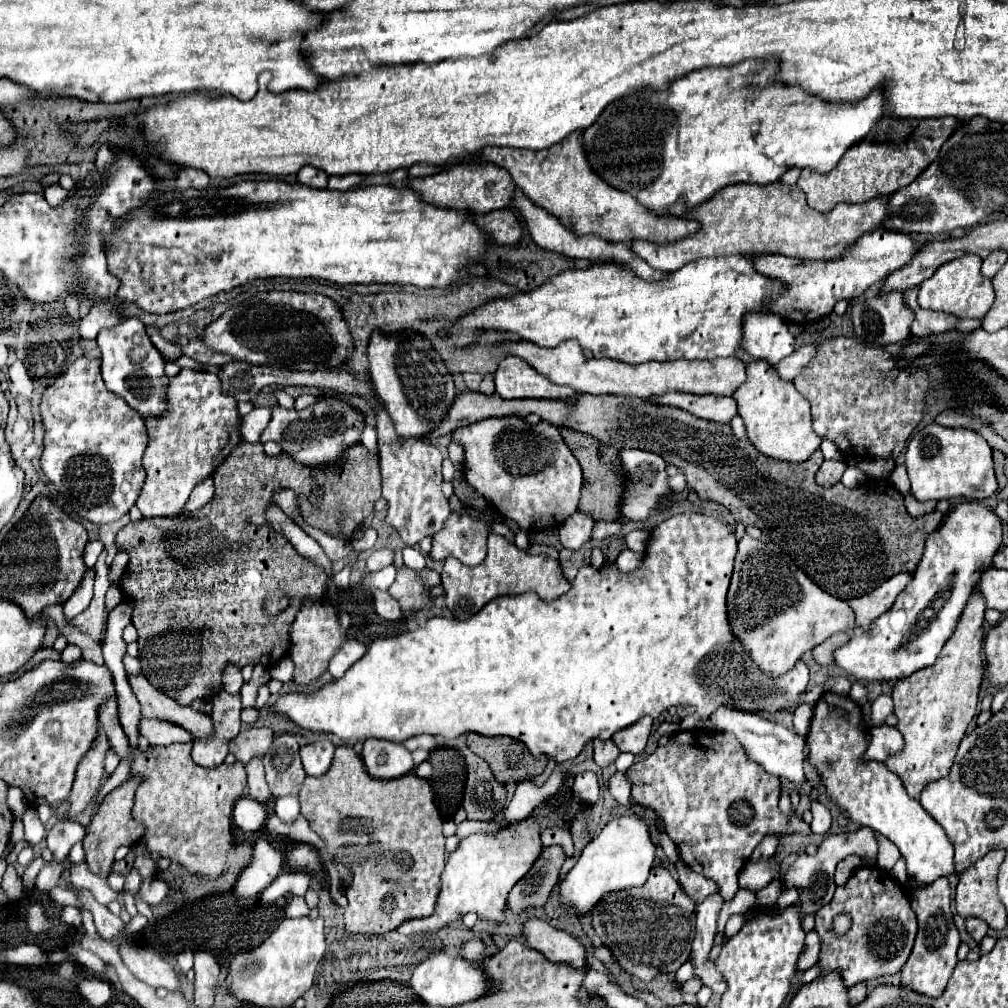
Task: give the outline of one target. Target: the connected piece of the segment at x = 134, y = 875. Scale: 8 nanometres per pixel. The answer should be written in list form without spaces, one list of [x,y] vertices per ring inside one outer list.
[[[131,868],[131,870],[127,872],[127,882],[125,882],[125,888],[127,888],[129,892],[133,892],[133,894],[135,894],[135,898],[137,898],[139,884],[141,884],[141,874],[139,874],[139,870],[137,870],[137,868]]]

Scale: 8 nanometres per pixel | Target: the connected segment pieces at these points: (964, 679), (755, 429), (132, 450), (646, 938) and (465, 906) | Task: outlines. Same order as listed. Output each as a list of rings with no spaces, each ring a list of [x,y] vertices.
[[[973,594],[957,622],[953,636],[945,642],[945,648],[937,656],[935,664],[923,668],[921,672],[913,672],[913,676],[905,680],[897,680],[893,686],[897,730],[905,738],[905,748],[891,756],[885,764],[901,776],[911,798],[919,800],[925,784],[945,778],[953,766],[959,742],[977,714],[983,674],[983,612],[983,598]]]
[[[769,362],[747,364],[747,380],[741,384],[741,388],[737,388],[733,398],[737,400],[747,436],[761,454],[773,460],[805,462],[819,448],[821,438],[811,428],[809,402],[791,382],[781,380]]]
[[[77,358],[65,374],[61,374],[49,388],[45,388],[39,402],[39,412],[45,428],[41,456],[41,470],[45,478],[49,480],[49,484],[55,486],[57,494],[63,498],[71,512],[91,524],[103,526],[119,520],[135,504],[145,480],[141,460],[149,442],[149,434],[145,428],[145,420],[137,416],[137,412],[133,412],[133,408],[129,408],[125,400],[113,396],[113,392],[105,388],[99,366],[99,358]]]
[[[661,866],[651,868],[649,880],[633,892],[635,900],[621,900],[621,892],[603,898],[593,908],[593,928],[623,970],[649,982],[659,972],[677,972],[687,960],[695,932],[695,904],[685,896],[679,882]]]
[[[577,800],[563,802],[559,806],[559,816],[549,816],[543,820],[523,820],[507,826],[495,836],[469,836],[463,838],[455,852],[449,854],[445,870],[441,874],[441,892],[437,896],[437,904],[431,916],[403,922],[397,932],[403,936],[423,934],[423,932],[437,932],[447,928],[451,922],[461,920],[465,914],[475,912],[479,918],[503,924],[505,922],[505,908],[507,908],[507,894],[521,880],[531,864],[537,860],[541,852],[539,834],[547,826],[569,826],[569,822],[581,812],[583,804]]]

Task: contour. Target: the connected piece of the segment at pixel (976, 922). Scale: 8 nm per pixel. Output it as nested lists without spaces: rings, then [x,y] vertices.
[[[967,918],[965,924],[967,924],[967,932],[971,934],[971,938],[973,938],[975,942],[981,942],[981,938],[983,938],[983,936],[987,934],[987,930],[989,930],[989,926],[987,926],[983,920],[979,920],[979,918]]]

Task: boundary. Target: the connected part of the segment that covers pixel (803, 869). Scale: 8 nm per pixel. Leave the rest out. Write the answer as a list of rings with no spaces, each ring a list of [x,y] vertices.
[[[859,828],[855,832],[847,832],[847,834],[827,834],[823,838],[823,844],[819,844],[819,852],[815,856],[799,856],[795,860],[795,864],[789,868],[789,872],[785,872],[785,882],[783,886],[793,886],[793,888],[805,888],[799,894],[801,900],[801,912],[803,914],[815,914],[821,906],[825,906],[835,892],[835,882],[833,882],[833,872],[835,872],[835,864],[839,864],[845,856],[857,854],[861,860],[875,860],[877,858],[877,848],[879,842],[873,836],[871,828]]]

